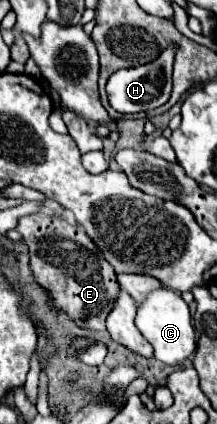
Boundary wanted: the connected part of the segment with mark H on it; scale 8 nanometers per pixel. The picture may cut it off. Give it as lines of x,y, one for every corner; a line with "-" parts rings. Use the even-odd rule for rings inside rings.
168,47
156,61
140,65
136,69
120,69
116,71
106,85
108,101
118,113
138,113
138,111
148,111
154,107
160,107
168,101
170,97
170,85
172,85
172,59
174,51

